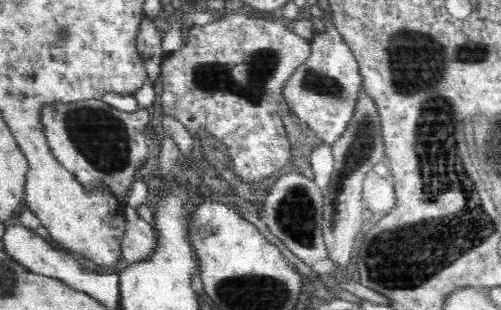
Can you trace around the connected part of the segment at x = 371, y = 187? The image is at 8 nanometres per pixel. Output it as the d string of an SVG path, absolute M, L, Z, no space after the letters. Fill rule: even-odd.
M371 170L362 185L362 201L365 208L370 209L376 218L387 215L396 203L394 182Z

